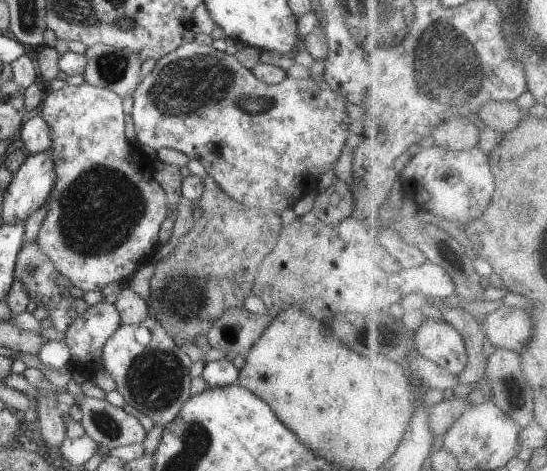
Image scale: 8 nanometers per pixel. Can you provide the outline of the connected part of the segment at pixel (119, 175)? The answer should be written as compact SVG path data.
M87 82L79 86L66 84L62 89L52 90L45 101L42 101L40 116L48 123L52 144L49 149L52 150L54 157L54 166L56 176L54 187L50 193L49 212L39 230L37 241L41 246L43 253L54 263L59 274L68 277L75 287L83 291L100 291L109 283L114 281L125 281L130 279L139 269L140 266L150 262L151 257L159 249L158 243L159 229L161 223L167 218L168 204L164 189L154 178L153 163L155 159L146 154L137 145L128 140L125 133L125 109L123 109L123 98L112 92L109 88L100 88L92 86Z

